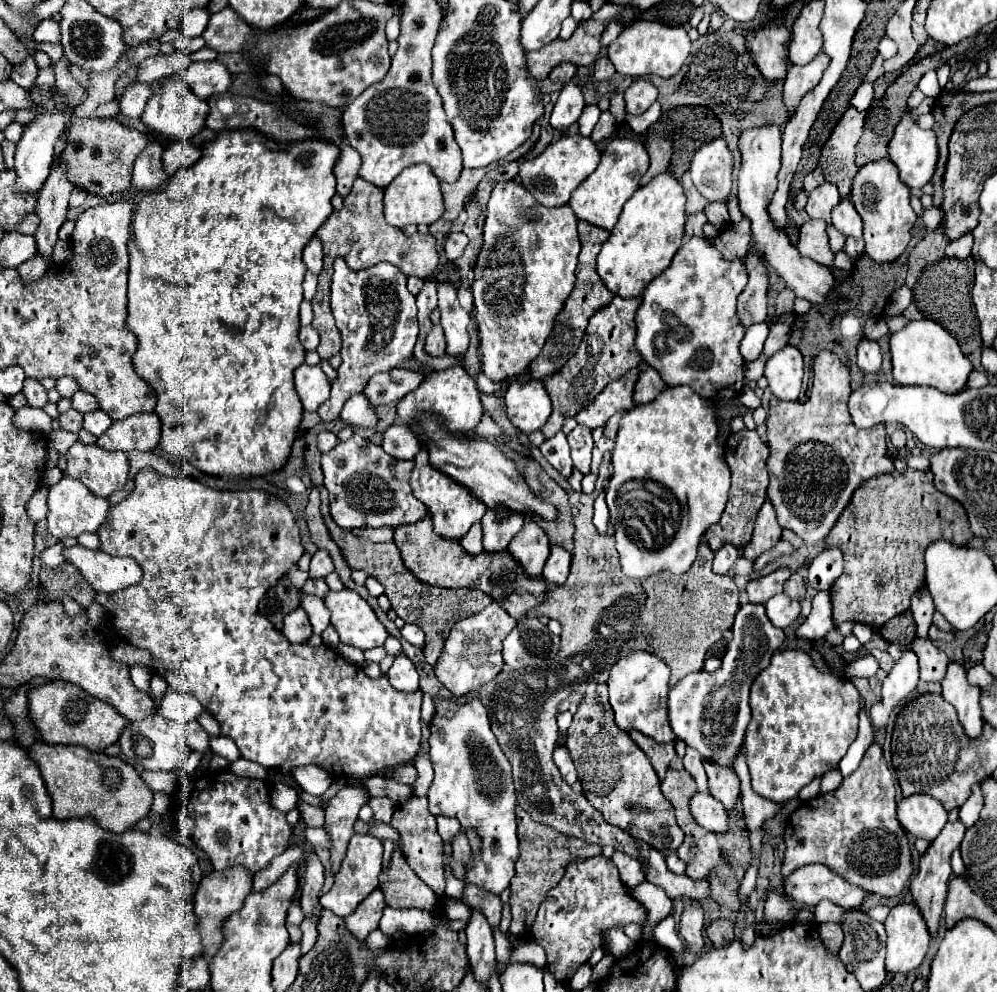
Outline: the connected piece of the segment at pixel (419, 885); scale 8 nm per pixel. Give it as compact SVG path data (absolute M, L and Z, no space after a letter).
M393 852L391 870L387 876L379 876L381 890L385 892L385 900L393 908L425 908L431 910L437 918L441 914L435 910L435 892L429 890L409 868L405 858L399 852Z

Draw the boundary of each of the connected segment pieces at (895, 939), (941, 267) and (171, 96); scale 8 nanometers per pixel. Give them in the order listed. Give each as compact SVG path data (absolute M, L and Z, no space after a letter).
M901 902L891 908L887 920L887 960L889 972L909 974L925 958L931 934L927 924L913 902Z
M943 258L931 266L927 266L915 288L913 288L913 302L917 304L917 308L921 310L921 314L925 318L931 318L933 322L941 324L943 328L947 328L953 338L959 342L959 348L963 354L971 354L981 346L981 336L979 336L979 320L975 316L975 308L971 302L971 288L973 288L973 280L975 280L975 266L973 266L973 258Z
M175 74L175 76L167 76L161 82L157 82L157 86L153 88L153 96L147 102L141 120L151 130L165 132L165 134L171 134L171 136L185 140L185 138L195 136L203 128L205 112L207 112L207 102L203 102L199 96L195 96L193 90L185 84L185 80L181 80Z

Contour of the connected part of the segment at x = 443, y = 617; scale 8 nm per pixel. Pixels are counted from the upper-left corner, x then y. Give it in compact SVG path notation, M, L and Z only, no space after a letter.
M317 486L317 490L321 492L321 514L323 514L323 520L329 528L329 534L331 538L335 540L335 544L341 548L347 564L353 568L353 570L363 570L367 572L369 576L377 578L377 582L385 588L385 596L389 598L391 602L391 608L397 612L399 618L403 618L407 624L415 624L419 626L425 636L427 636L427 644L423 646L423 654L425 654L425 662L435 668L437 662L439 662L439 656L441 656L441 650L445 646L445 640L453 628L453 624L457 624L459 620L471 616L471 614L477 614L479 610L483 610L485 606L489 606L493 602L491 596L487 596L485 592L481 590L461 590L461 588L437 588L437 586L431 586L431 584L425 584L421 580L417 580L413 576L413 572L403 564L403 558L401 558L401 552L399 548L395 546L395 542L385 542L385 544L375 544L375 542L369 542L369 540L361 540L357 536L353 536L349 530L343 530L339 528L331 514L329 514L329 504L327 504L327 490L325 486Z

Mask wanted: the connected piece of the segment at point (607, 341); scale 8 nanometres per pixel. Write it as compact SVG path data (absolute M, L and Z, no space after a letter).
M615 296L605 308L597 310L591 316L577 354L569 358L567 364L559 372L545 376L543 386L547 388L551 402L553 402L553 412L547 424L541 428L545 438L555 436L561 430L565 418L575 416L587 404L591 404L609 382L621 378L631 368L639 366L641 354L633 346L633 340L635 340L635 320L633 318L635 318L637 308L639 308L639 296L637 298Z

